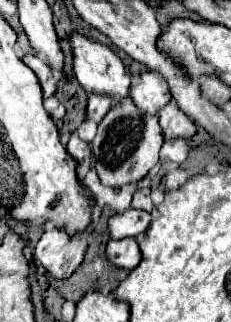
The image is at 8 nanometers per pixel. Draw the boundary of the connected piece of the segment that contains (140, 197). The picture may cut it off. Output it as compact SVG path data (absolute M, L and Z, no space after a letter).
M150 187L138 189L138 191L134 193L132 207L136 207L136 209L144 209L144 211L148 211L148 213L154 211L154 205L152 205L152 199L150 199Z

